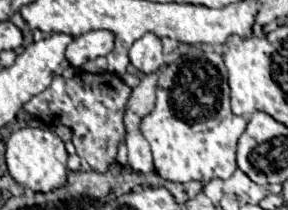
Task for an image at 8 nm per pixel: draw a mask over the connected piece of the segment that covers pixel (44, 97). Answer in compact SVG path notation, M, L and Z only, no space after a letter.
M78 72L74 78L62 78L56 76L52 84L34 96L28 104L24 104L24 110L32 114L34 118L46 122L48 126L64 124L72 128L72 144L76 146L76 154L80 158L86 158L86 162L98 170L106 172L108 164L116 158L118 142L124 140L124 106L130 96L130 88L112 74L88 74Z

